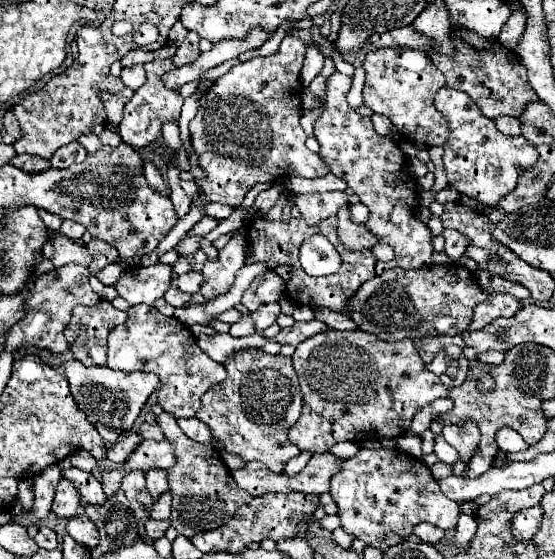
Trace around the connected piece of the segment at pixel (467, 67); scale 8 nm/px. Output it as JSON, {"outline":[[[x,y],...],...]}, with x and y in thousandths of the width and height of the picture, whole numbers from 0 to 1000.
{"outline":[[[744,45],[694,55],[686,63],[676,59],[676,66],[668,66],[668,77],[679,88],[694,88],[694,84],[701,84],[701,88],[719,88],[719,84],[762,88],[773,98],[773,106],[787,116],[787,123],[802,134],[802,145],[805,145],[802,152],[813,159],[823,159],[823,163],[838,163],[856,181],[856,188],[867,195],[867,202],[881,213],[895,213],[903,206],[939,209],[953,184],[971,181],[968,166],[960,163],[960,156],[950,141],[946,116],[939,116],[939,109],[924,95],[906,91],[895,77],[874,73],[870,66],[863,66],[859,59],[841,55],[841,52],[813,48],[809,66],[816,77],[816,98],[791,95],[787,73],[769,63],[762,66],[762,59],[744,52]]]}

